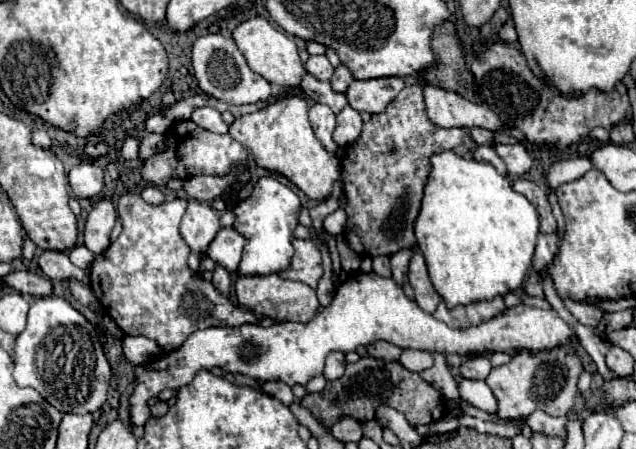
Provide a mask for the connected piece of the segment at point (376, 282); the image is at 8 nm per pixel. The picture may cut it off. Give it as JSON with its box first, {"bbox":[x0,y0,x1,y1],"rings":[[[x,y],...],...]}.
{"bbox":[129,272,577,426],"rings":[[[373,272],[355,274],[345,280],[333,302],[323,308],[311,322],[283,322],[263,328],[261,324],[219,326],[193,332],[177,350],[161,356],[155,362],[135,366],[135,390],[129,396],[129,424],[143,426],[151,418],[149,398],[167,388],[183,388],[199,370],[223,368],[231,374],[245,374],[255,380],[281,380],[287,386],[305,386],[313,376],[319,376],[325,356],[333,350],[351,352],[377,340],[387,340],[399,348],[415,348],[439,354],[517,354],[517,352],[549,352],[553,348],[577,342],[573,328],[553,310],[517,304],[505,308],[497,316],[477,326],[449,328],[445,322],[423,312],[411,298],[405,296],[393,278],[381,278]]]}

